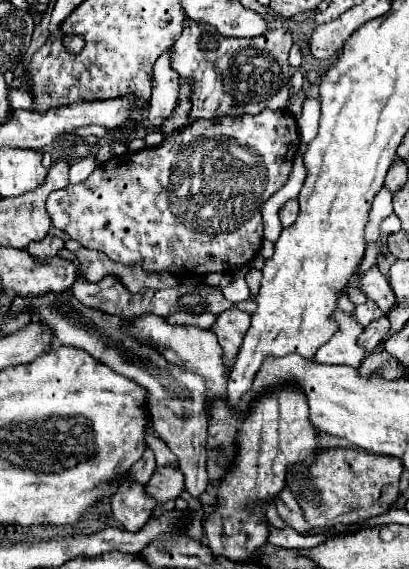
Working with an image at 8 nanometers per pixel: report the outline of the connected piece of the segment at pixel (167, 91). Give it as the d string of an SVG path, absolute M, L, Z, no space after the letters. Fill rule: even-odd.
M169 52L161 54L153 70L153 96L147 112L147 122L159 128L169 120L179 104L179 76L171 70Z

